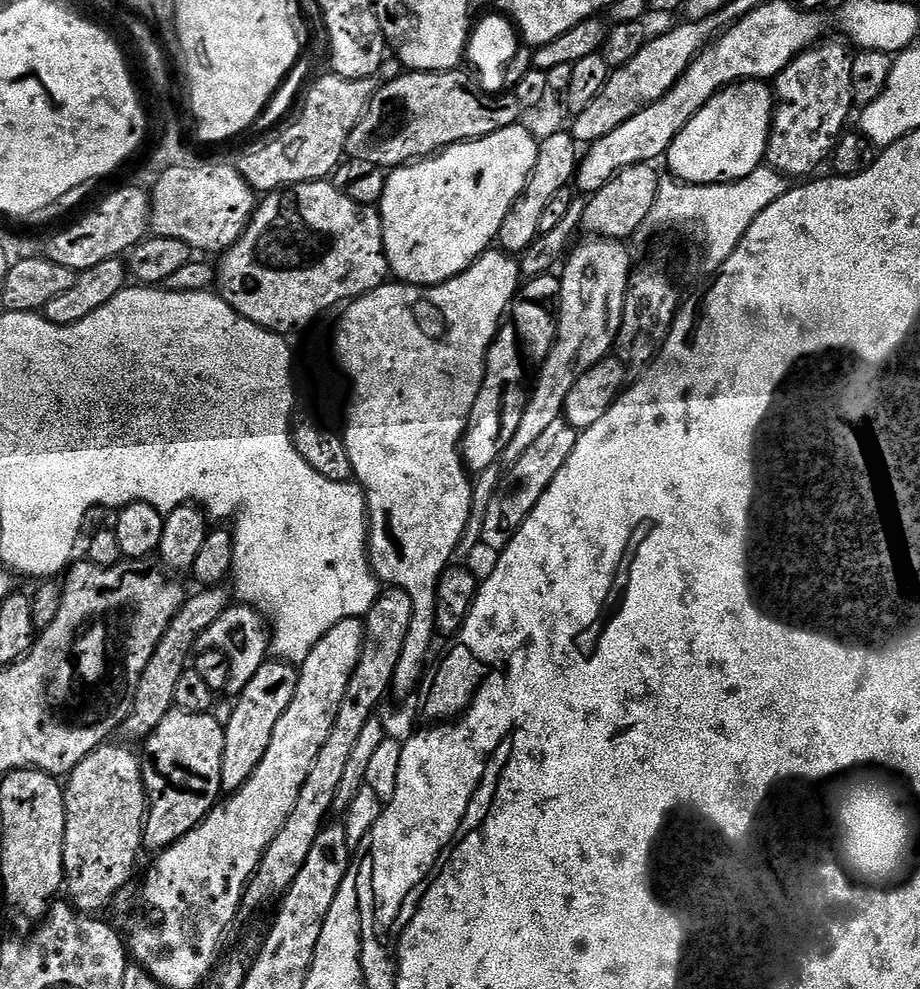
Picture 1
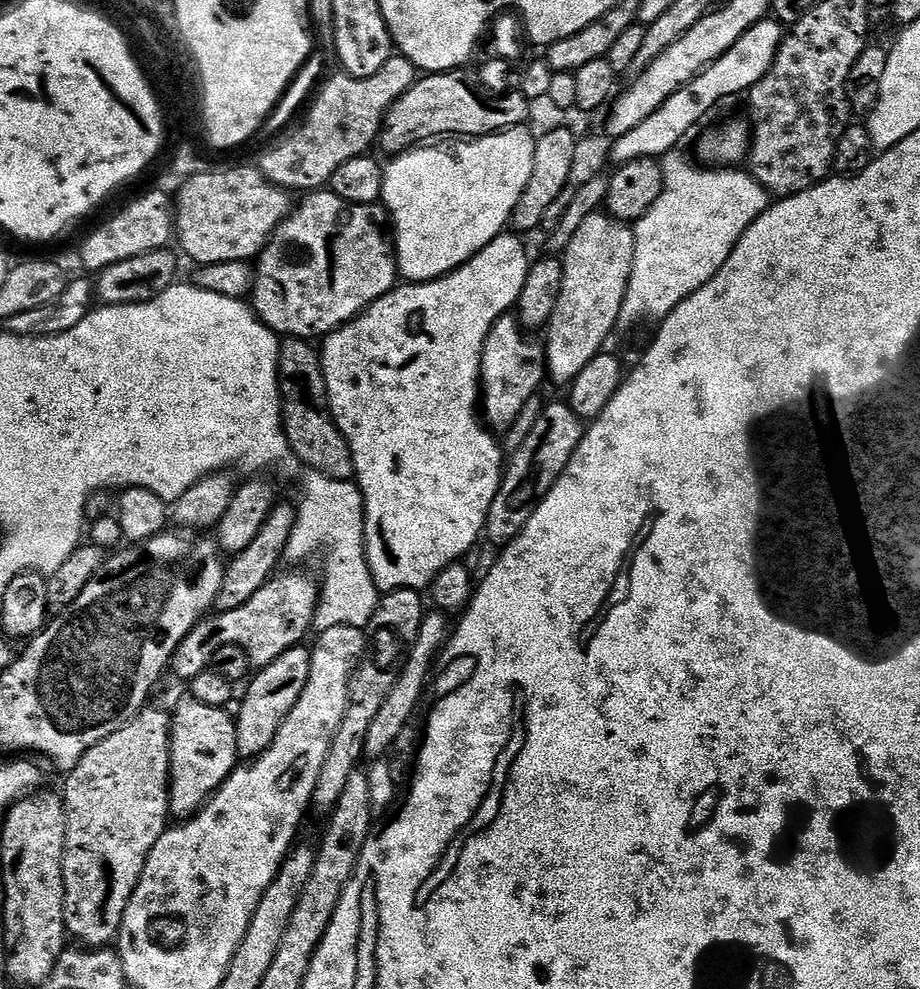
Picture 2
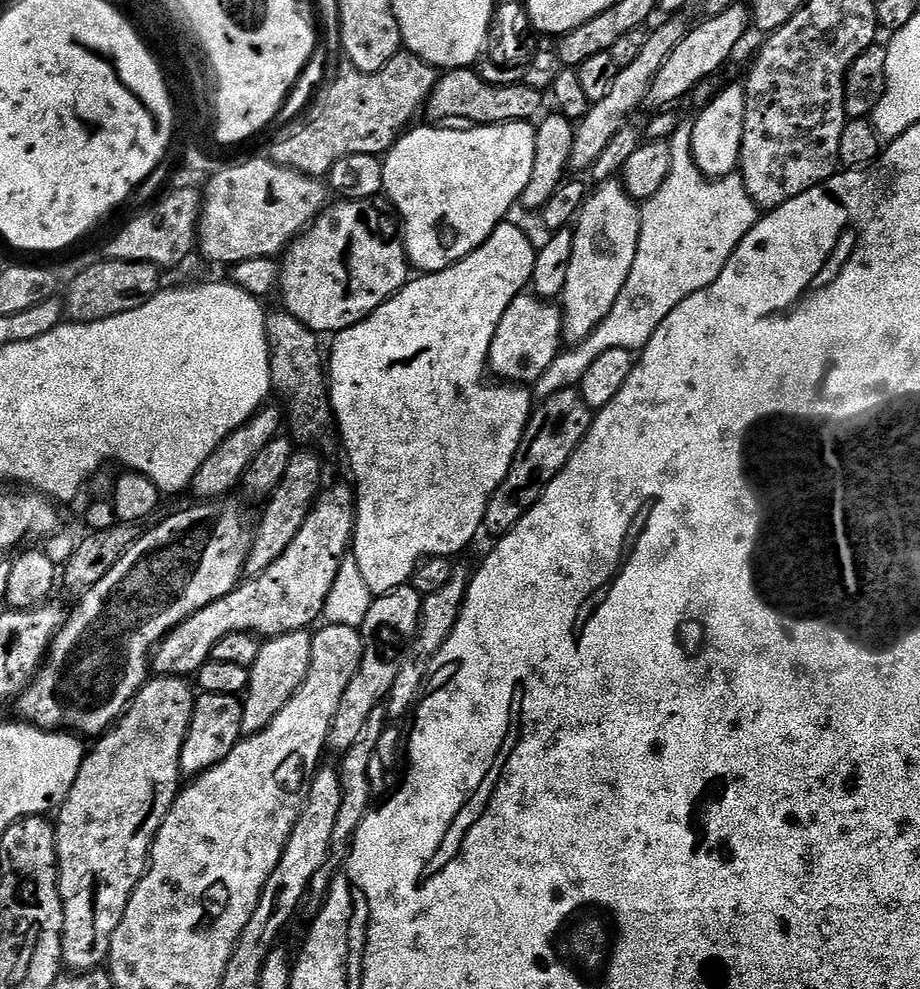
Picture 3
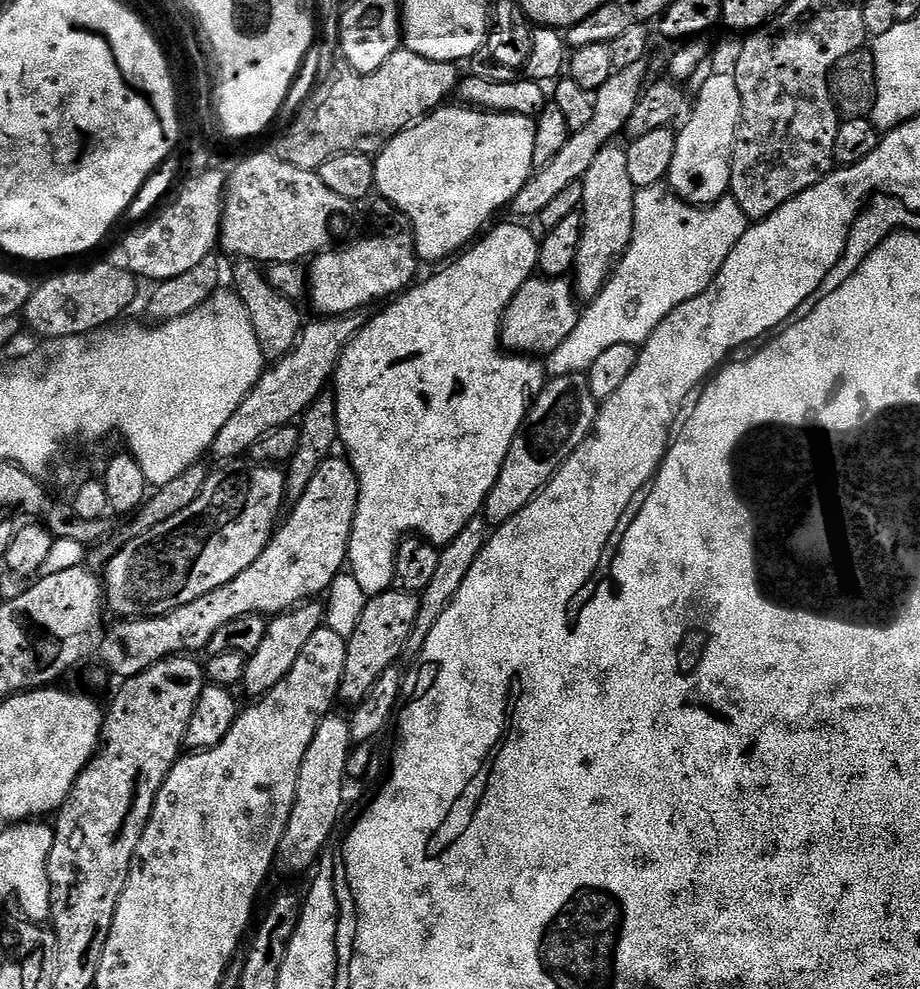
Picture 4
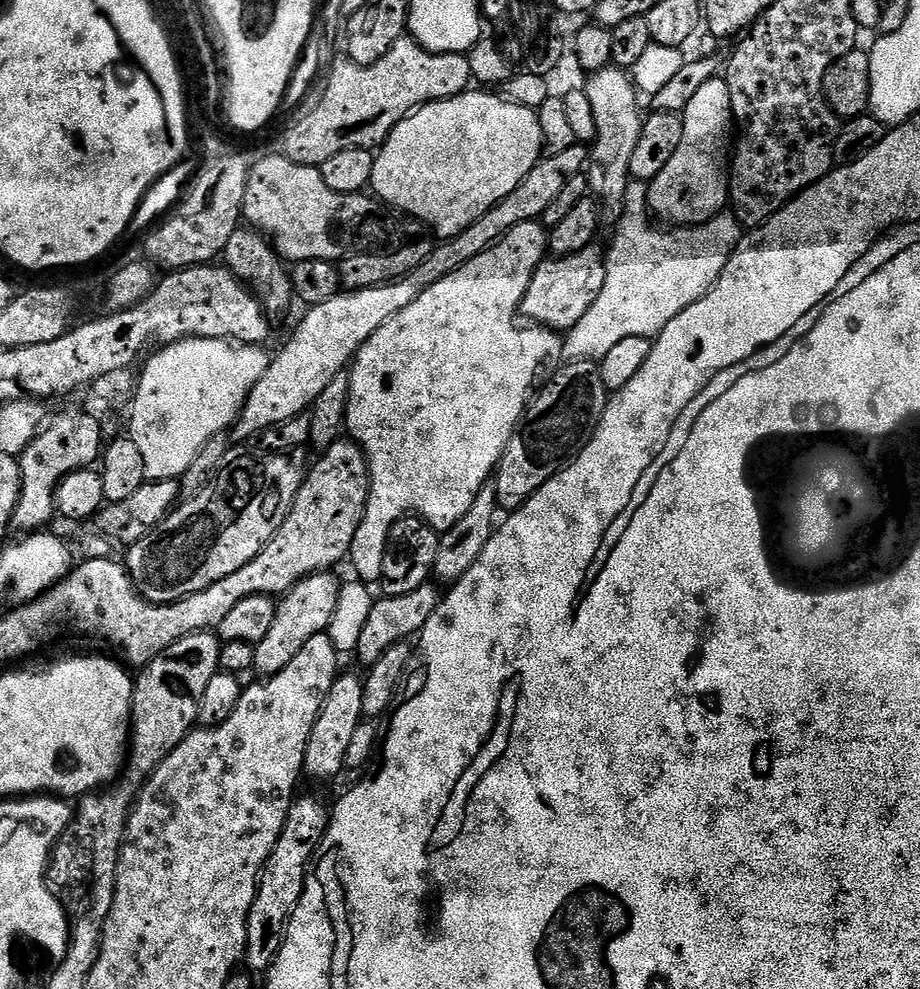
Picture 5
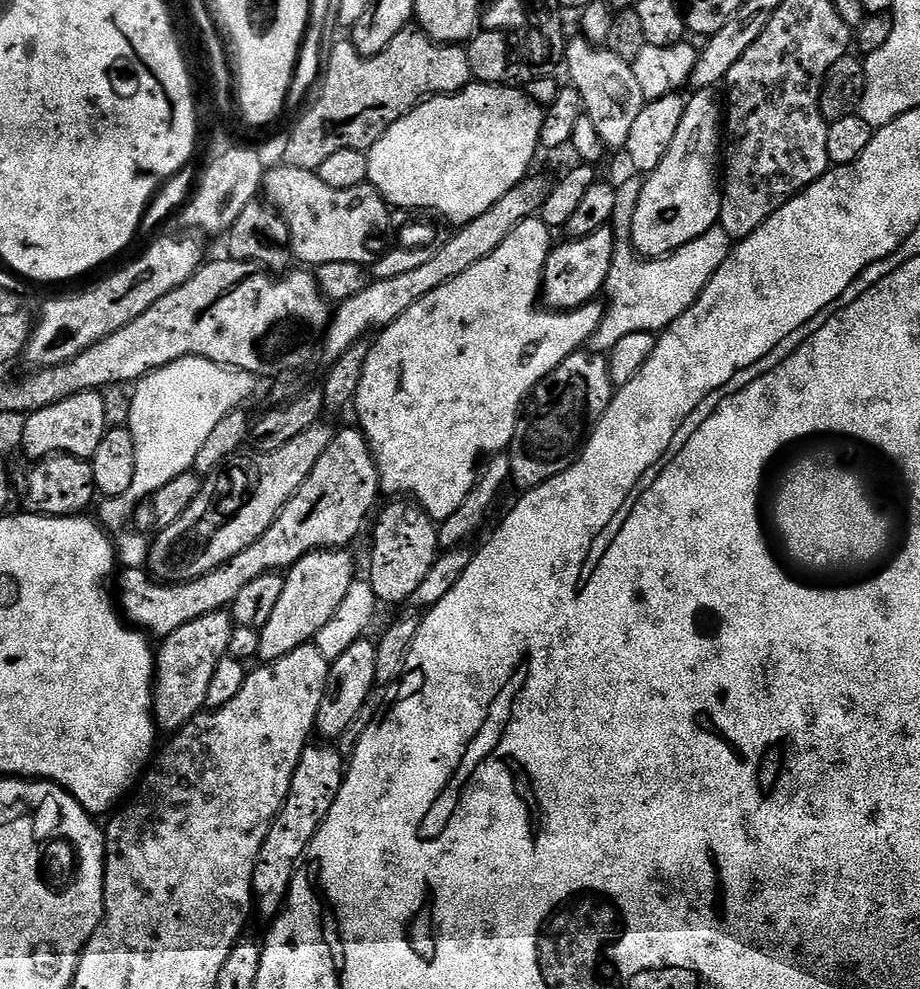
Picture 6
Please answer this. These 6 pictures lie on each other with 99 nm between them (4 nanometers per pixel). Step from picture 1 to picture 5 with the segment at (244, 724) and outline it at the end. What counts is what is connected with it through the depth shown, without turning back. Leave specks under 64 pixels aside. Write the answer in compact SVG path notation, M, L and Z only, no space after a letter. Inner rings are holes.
M331 571L315 572L279 597L270 631L262 642L255 645L254 669L257 673L261 672L261 677L267 678L286 670L286 666L290 666L290 661L296 657L298 650L302 650L302 646L306 646L306 642L310 642L310 638L328 631L334 618L334 606L338 606L341 585L341 581L335 580L332 575Z

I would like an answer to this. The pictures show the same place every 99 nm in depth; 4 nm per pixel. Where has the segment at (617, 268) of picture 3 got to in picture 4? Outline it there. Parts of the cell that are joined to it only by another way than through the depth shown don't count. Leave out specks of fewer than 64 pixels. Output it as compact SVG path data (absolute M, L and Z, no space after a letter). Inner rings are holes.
M613 142L607 144L584 175L584 234L578 248L574 269L574 287L581 301L591 302L607 284L619 259L630 246L634 234L634 198L637 188L630 182L627 147Z

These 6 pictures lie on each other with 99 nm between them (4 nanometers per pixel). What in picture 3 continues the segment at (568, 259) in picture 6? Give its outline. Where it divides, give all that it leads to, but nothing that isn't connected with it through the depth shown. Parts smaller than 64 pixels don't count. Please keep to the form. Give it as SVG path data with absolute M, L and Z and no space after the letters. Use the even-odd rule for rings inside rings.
M535 294L516 296L514 302L506 306L490 342L488 367L491 375L521 386L535 385L536 379L546 374L546 366L550 366L550 362L560 355L563 334L564 318L553 301L542 300Z

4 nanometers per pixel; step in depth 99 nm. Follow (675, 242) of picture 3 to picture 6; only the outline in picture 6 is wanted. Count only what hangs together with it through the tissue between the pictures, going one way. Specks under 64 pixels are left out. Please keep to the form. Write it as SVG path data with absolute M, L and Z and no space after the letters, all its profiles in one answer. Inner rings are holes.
M632 174L629 180L622 181L616 188L614 214L610 225L616 234L616 249L606 285L608 300L606 299L604 317L590 341L591 351L594 352L611 352L622 338L626 338L626 334L663 332L679 316L686 314L690 306L694 306L710 278L714 278L718 266L726 262L734 247L734 242L726 234L726 230L717 226L694 238L694 242L686 242L686 246L674 250L669 256L643 260L631 242L634 210L640 204L643 185L644 180L639 175Z

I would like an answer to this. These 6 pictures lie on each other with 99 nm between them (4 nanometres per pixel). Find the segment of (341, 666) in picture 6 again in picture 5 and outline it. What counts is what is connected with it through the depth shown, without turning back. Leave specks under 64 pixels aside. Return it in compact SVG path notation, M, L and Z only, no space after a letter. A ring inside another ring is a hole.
M348 672L337 675L334 686L330 686L330 694L326 694L326 702L322 702L322 710L310 730L310 738L306 742L303 775L312 780L332 780L339 772L345 771L345 761L349 759L348 751L360 732L360 720L365 719L362 710L362 690L364 681L358 675Z

